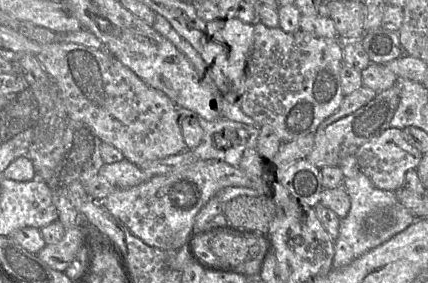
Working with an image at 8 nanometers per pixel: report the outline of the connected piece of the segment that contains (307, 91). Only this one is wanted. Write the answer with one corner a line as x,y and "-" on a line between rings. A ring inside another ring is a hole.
258,22
254,25
254,46
246,65
241,109
259,125
273,127
282,142
296,140
315,133
318,126
338,110
345,95
363,86
362,71
343,61
340,39
315,36
301,29
288,33
280,27
271,28

